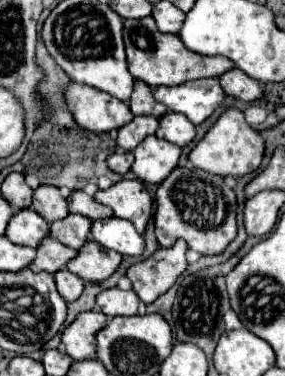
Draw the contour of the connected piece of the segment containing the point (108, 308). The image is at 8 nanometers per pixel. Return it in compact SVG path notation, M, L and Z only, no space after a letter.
M108 288L96 296L96 306L106 316L134 316L138 314L138 296L132 290Z

